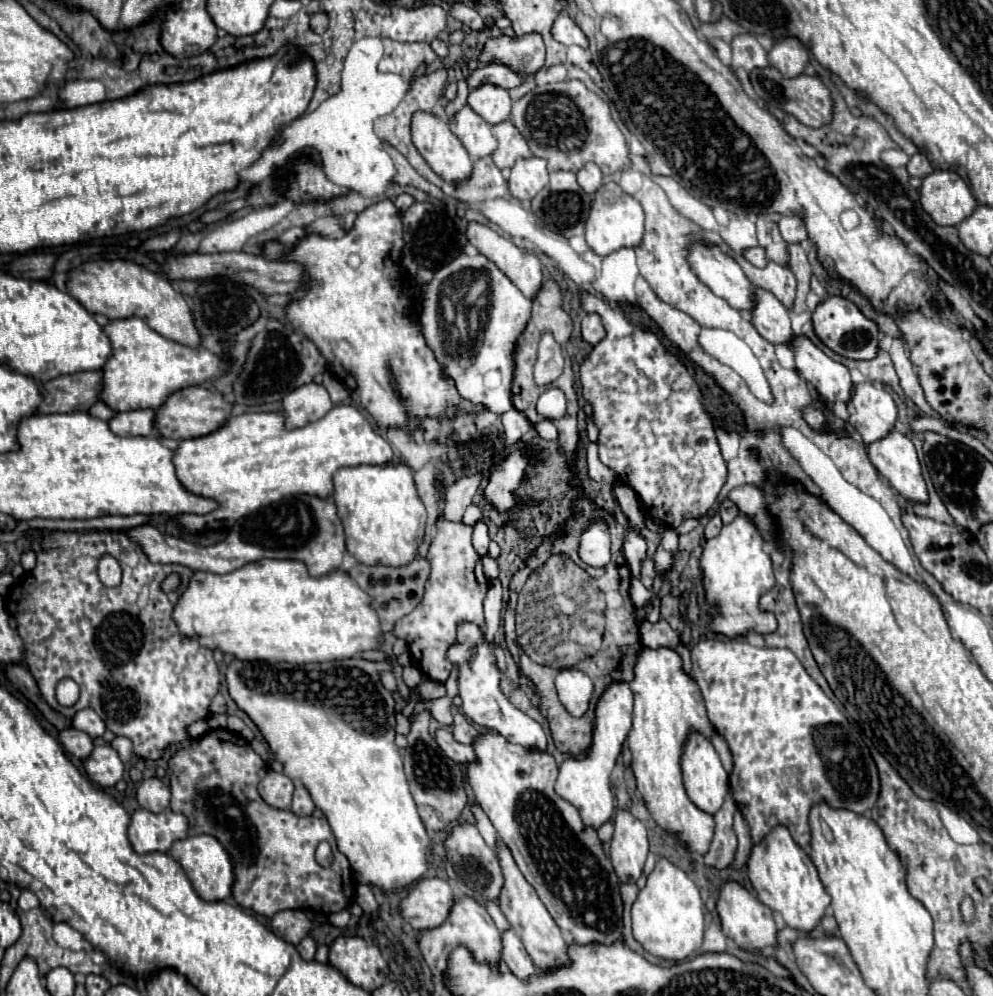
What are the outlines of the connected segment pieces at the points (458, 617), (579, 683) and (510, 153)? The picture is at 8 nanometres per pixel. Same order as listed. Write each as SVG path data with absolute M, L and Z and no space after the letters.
M439 517L435 525L437 535L427 553L431 575L425 583L425 597L409 615L397 621L391 633L409 643L409 651L417 667L429 679L445 683L453 669L453 663L447 659L447 647L457 641L457 623L467 621L479 625L481 629L485 627L483 599L489 589L489 579L483 573L481 555L473 549L471 543L473 527L461 521L445 521L443 517Z
M565 669L557 675L557 693L567 711L573 717L581 717L589 707L593 683L583 671Z
M511 121L493 125L493 135L499 143L499 147L493 153L493 161L501 171L511 169L515 165L515 161L531 155L525 139L521 137L521 133L517 131L517 127Z

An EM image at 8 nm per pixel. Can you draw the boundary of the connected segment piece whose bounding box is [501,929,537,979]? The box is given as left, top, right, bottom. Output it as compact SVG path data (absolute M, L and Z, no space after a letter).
M501 931L501 941L503 941L503 949L501 949L501 957L507 963L507 967L519 977L519 979L527 979L531 975L537 973L537 967L533 965L531 957L525 951L525 945L521 943L521 939L511 931Z

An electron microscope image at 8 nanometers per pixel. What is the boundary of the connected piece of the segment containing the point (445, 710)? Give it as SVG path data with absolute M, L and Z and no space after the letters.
M447 681L445 687L447 687L447 695L445 695L445 697L433 699L433 701L421 701L421 703L417 703L413 710L414 713L419 714L423 709L429 709L431 715L439 721L439 725L443 725L443 727L445 727L445 725L451 725L451 723L453 723L451 701L453 701L453 697L457 695L457 687L455 687L453 681Z

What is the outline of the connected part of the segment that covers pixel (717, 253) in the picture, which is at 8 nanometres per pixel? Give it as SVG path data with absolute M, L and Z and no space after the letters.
M693 243L691 245L691 255L689 255L689 265L693 269L693 273L721 299L725 299L733 309L741 311L741 313L751 313L755 307L755 287L751 285L751 281L745 277L743 269L735 263L735 259L731 259L719 245L701 245L701 243Z

